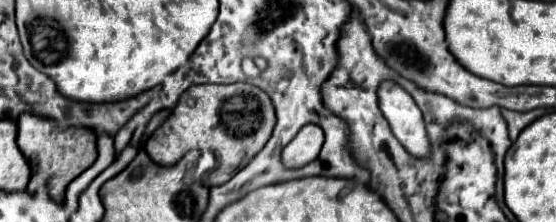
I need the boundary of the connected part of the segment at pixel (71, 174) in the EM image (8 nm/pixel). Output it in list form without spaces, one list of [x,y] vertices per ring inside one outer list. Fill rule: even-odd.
[[[19,115],[19,137],[17,145],[31,165],[31,181],[27,185],[29,193],[35,193],[41,185],[47,185],[49,195],[61,203],[67,185],[89,169],[97,159],[97,135],[87,127],[63,127],[53,123],[53,119],[41,119],[39,115]]]

